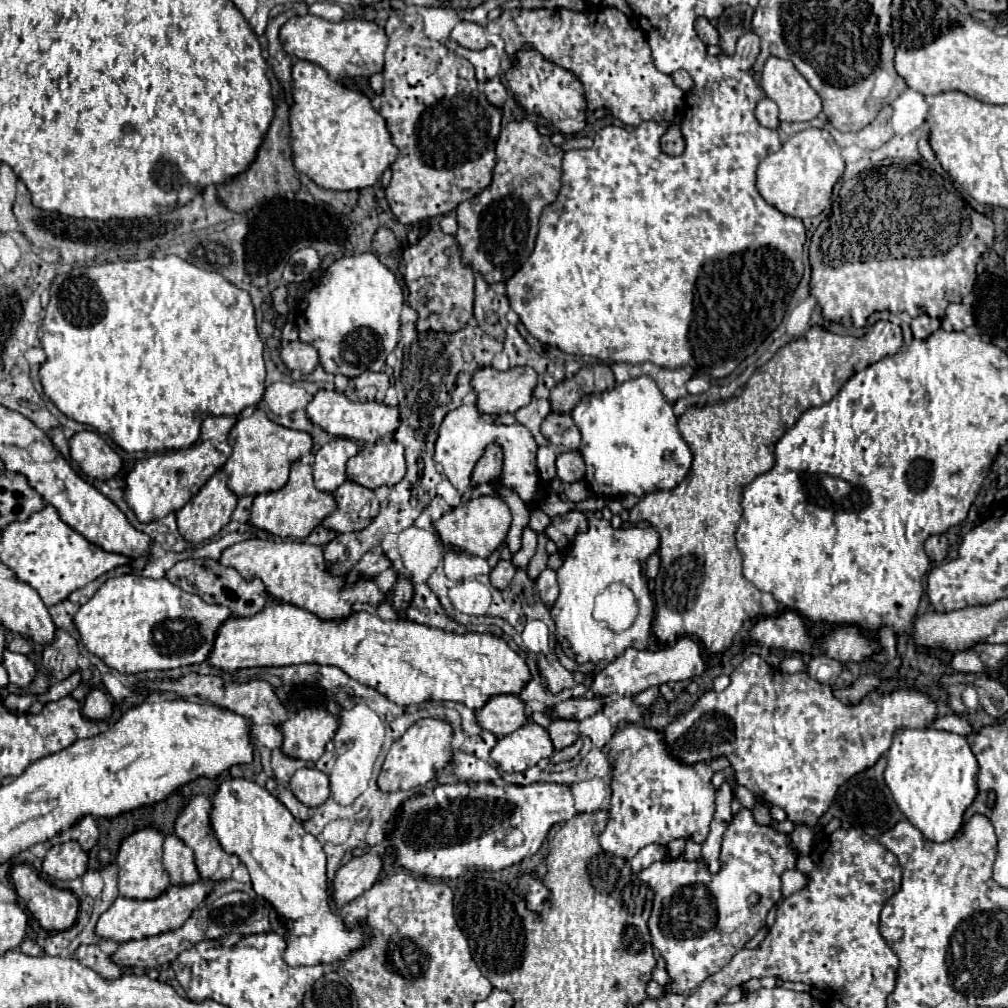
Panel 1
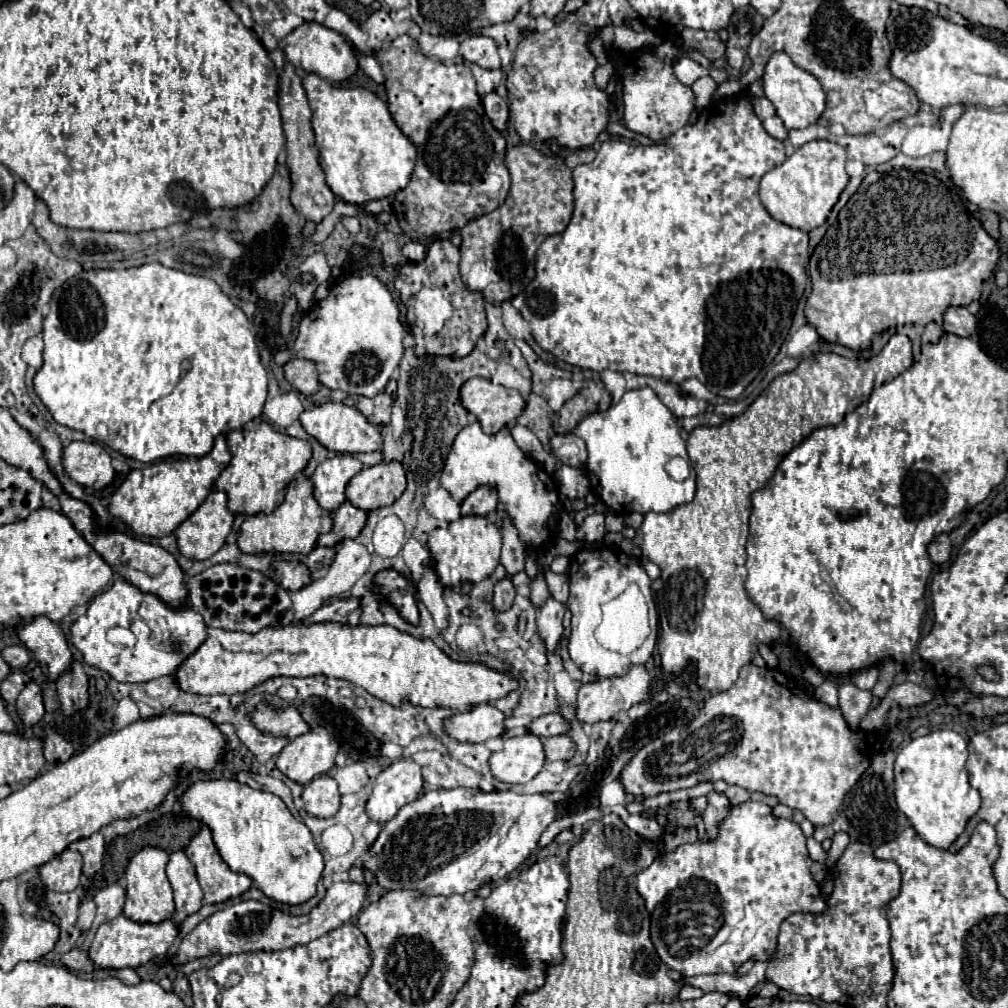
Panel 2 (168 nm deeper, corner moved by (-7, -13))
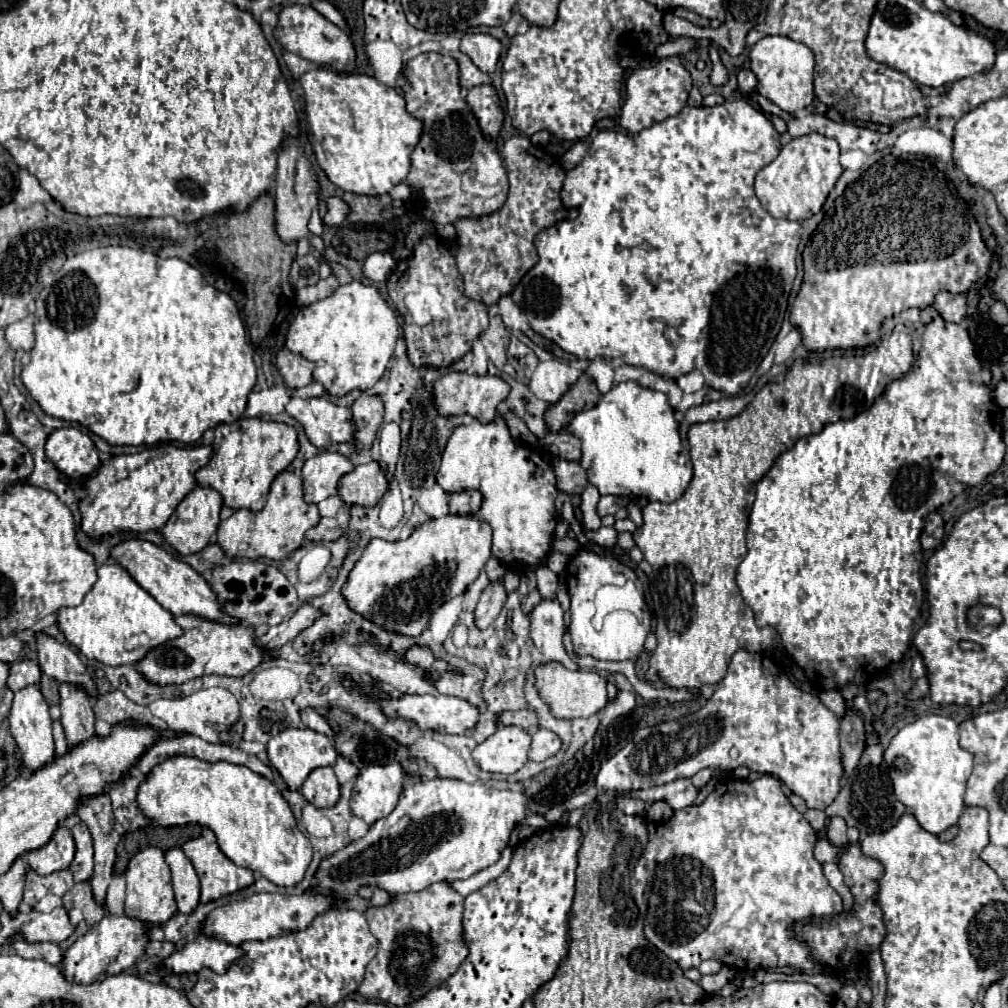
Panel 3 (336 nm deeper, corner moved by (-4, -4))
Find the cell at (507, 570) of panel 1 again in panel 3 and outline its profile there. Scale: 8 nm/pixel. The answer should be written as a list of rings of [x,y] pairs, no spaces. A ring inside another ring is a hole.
[[[489,583],[489,587],[483,591],[473,615],[475,615],[475,625],[479,629],[487,629],[495,617],[501,613],[501,607],[507,599],[507,593],[503,589],[503,583]]]

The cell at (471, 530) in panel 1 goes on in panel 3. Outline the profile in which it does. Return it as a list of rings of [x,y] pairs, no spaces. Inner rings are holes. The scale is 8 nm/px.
[[[445,515],[439,519],[429,519],[415,527],[407,539],[393,543],[377,537],[369,539],[367,547],[351,569],[341,595],[355,613],[373,621],[381,629],[417,637],[425,631],[433,611],[439,605],[465,593],[489,557],[489,523],[479,521],[475,515]]]

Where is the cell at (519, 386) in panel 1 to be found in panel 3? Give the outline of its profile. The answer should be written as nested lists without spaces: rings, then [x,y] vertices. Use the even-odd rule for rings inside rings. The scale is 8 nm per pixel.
[[[451,371],[443,377],[439,377],[433,385],[431,397],[433,397],[433,405],[437,409],[439,415],[449,417],[449,415],[471,415],[481,423],[489,423],[493,421],[495,413],[497,413],[497,405],[509,395],[509,385],[501,379],[501,377],[491,377],[491,375],[469,375],[469,373],[457,373]]]

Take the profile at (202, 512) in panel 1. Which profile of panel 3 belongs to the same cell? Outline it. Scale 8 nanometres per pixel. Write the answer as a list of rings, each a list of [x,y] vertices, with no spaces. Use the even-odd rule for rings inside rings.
[[[195,487],[193,491],[189,491],[185,495],[185,499],[177,505],[177,509],[173,511],[173,515],[169,517],[169,521],[163,525],[161,529],[161,535],[165,537],[165,541],[179,553],[179,555],[191,555],[191,553],[197,553],[201,551],[209,541],[211,537],[215,535],[217,531],[217,525],[219,525],[219,511],[221,511],[221,495],[211,489],[211,487]]]

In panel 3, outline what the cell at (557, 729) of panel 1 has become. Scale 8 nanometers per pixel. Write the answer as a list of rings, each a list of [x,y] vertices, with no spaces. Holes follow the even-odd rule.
[[[537,729],[533,733],[531,749],[529,749],[529,759],[531,761],[545,761],[547,757],[553,757],[561,749],[559,737],[549,731],[549,729]]]

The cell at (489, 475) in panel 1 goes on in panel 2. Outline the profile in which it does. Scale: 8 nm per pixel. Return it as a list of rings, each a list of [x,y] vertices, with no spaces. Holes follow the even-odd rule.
[[[478,486],[468,498],[460,504],[462,514],[474,514],[474,516],[486,516],[494,512],[498,506],[498,492],[494,486]]]

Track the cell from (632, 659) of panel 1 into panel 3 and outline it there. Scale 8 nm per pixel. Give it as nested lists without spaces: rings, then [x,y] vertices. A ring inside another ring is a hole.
[[[549,661],[535,667],[535,687],[539,697],[549,705],[549,711],[557,719],[589,717],[599,713],[607,703],[605,679],[597,671],[569,671],[557,661]]]

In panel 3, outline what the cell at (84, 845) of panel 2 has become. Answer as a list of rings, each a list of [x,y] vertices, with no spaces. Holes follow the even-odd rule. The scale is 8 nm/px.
[[[77,823],[71,827],[71,835],[75,839],[75,859],[69,865],[75,881],[89,881],[93,873],[93,839],[85,823]]]

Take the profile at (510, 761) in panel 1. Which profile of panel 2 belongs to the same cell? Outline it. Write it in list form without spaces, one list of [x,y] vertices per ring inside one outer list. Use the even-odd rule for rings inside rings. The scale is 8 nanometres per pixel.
[[[532,734],[506,738],[504,748],[490,756],[490,770],[496,780],[506,784],[530,782],[546,764],[542,740]]]

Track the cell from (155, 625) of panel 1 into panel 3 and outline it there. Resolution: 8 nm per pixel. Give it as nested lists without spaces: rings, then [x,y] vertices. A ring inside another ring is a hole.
[[[101,565],[97,567],[97,581],[91,591],[85,595],[79,607],[63,607],[57,611],[57,623],[65,639],[75,645],[87,659],[101,661],[105,665],[133,665],[137,663],[151,647],[165,643],[167,639],[179,637],[181,627],[173,621],[173,615],[163,609],[121,565]]]

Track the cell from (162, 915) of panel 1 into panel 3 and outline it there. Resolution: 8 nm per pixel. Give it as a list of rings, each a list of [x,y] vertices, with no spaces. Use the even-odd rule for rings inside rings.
[[[105,915],[93,929],[89,929],[83,937],[79,937],[63,955],[61,959],[61,973],[69,983],[95,983],[105,979],[107,975],[117,975],[123,969],[131,967],[141,955],[147,939],[147,925],[129,919],[127,915]]]

